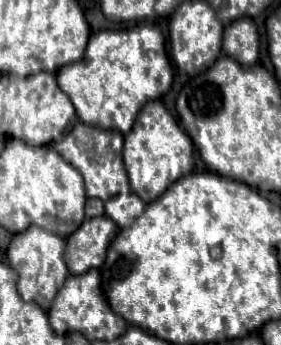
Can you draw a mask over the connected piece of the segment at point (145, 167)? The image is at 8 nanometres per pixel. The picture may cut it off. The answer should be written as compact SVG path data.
M153 100L141 108L133 130L125 134L123 162L129 174L131 190L143 202L153 202L153 198L159 198L177 178L193 170L193 144L167 108L159 100Z

